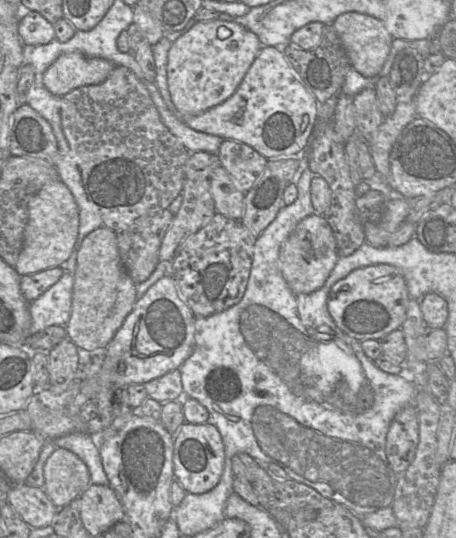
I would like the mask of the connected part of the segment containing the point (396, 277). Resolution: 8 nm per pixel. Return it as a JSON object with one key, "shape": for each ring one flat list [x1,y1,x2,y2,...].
{"shape":[[375,264,353,270,345,278,331,287,327,308,336,326,350,337,362,341,365,339,380,340,390,332,400,329,406,319,410,295,401,271,389,264]]}

